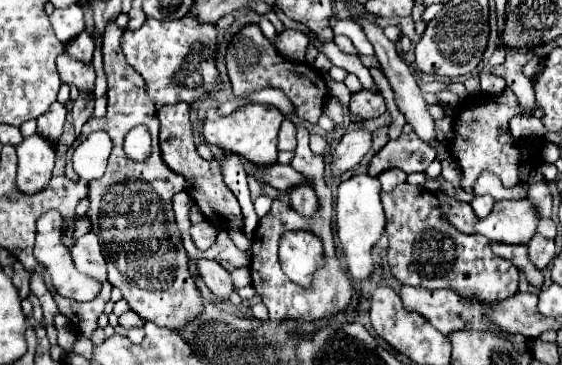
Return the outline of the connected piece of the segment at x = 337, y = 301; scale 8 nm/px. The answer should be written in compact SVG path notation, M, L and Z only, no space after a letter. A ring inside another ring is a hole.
M298 125L298 147L296 147L296 155L292 159L292 167L302 173L312 189L318 195L318 211L314 217L302 217L298 215L294 209L290 209L286 203L282 201L274 201L272 211L260 219L258 229L254 233L254 247L252 247L252 285L254 289L262 295L262 303L268 307L270 311L270 319L272 321L286 321L286 319L294 319L294 321L318 321L318 319L326 319L338 311L344 311L352 299L352 283L350 283L350 275L348 271L342 267L342 263L338 261L336 255L336 243L334 243L334 233L332 233L332 221L334 221L334 199L332 199L332 191L326 185L324 179L324 157L318 157L310 151L308 147L308 129L304 125ZM294 229L306 229L306 231L314 231L322 243L324 243L324 265L318 271L318 277L314 281L312 287L300 287L296 283L292 283L284 271L280 269L278 263L278 239L286 233L286 231L294 231Z

